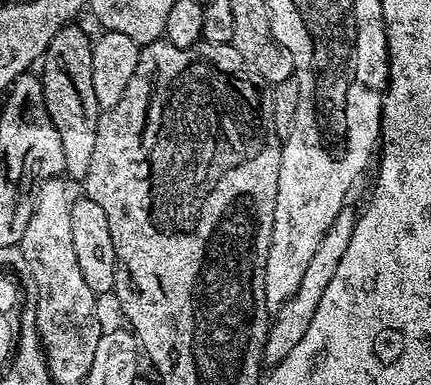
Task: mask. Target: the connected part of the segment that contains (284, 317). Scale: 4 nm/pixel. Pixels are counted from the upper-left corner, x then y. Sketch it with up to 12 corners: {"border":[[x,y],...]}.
{"border":[[342,207],[295,295],[272,314],[266,366],[303,339],[347,252],[358,210]]}

